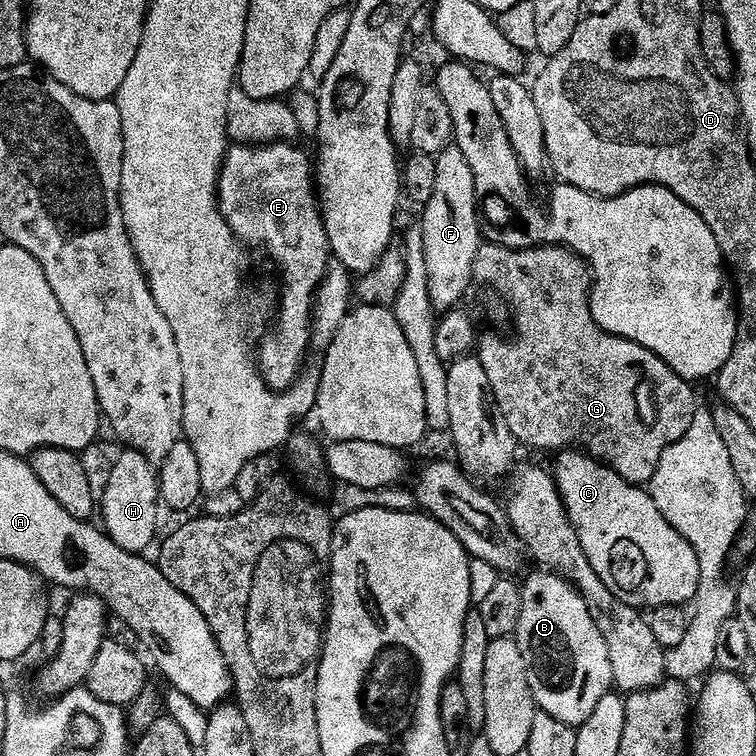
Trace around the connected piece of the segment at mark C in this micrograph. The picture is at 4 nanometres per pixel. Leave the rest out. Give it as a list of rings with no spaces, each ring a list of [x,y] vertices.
[[[565,450],[559,453],[556,464],[556,472],[554,471],[554,479],[556,481],[556,489],[560,492],[560,499],[563,501],[564,510],[567,512],[567,520],[571,524],[571,528],[575,532],[577,540],[580,541],[580,552],[582,556],[588,559],[588,564],[592,567],[592,572],[598,579],[604,583],[604,588],[616,600],[621,600],[628,608],[650,608],[649,610],[657,609],[675,609],[675,604],[691,605],[696,599],[696,592],[700,589],[700,567],[698,560],[694,554],[694,550],[690,547],[674,531],[670,525],[662,518],[662,514],[657,508],[652,506],[651,495],[643,487],[628,484],[617,476],[616,473],[611,472],[609,468],[605,468],[603,464],[592,459],[591,456],[583,454],[578,450]]]

